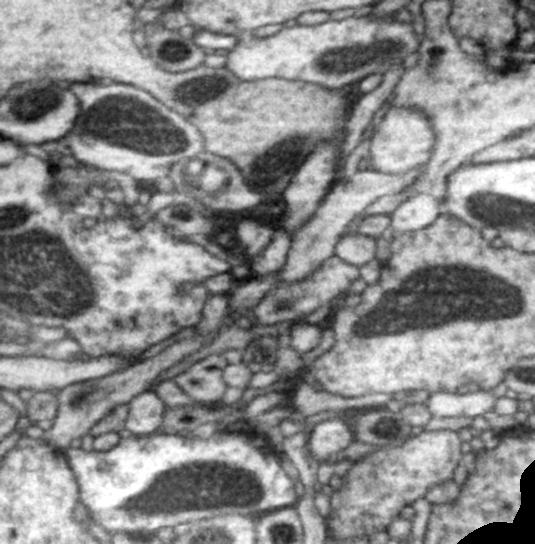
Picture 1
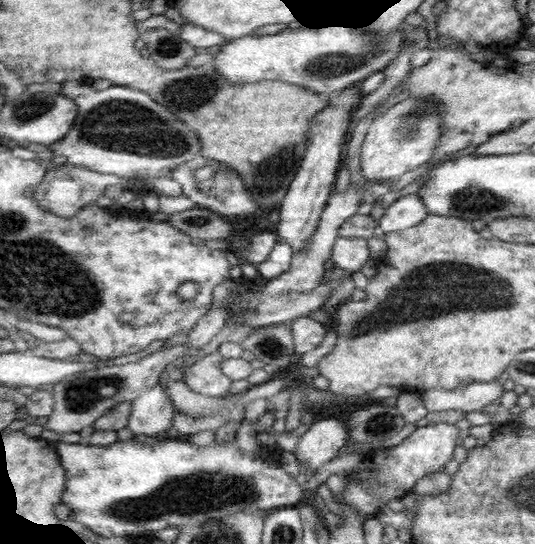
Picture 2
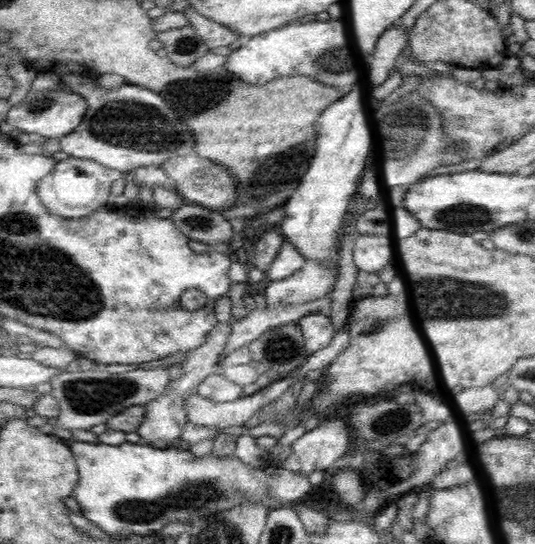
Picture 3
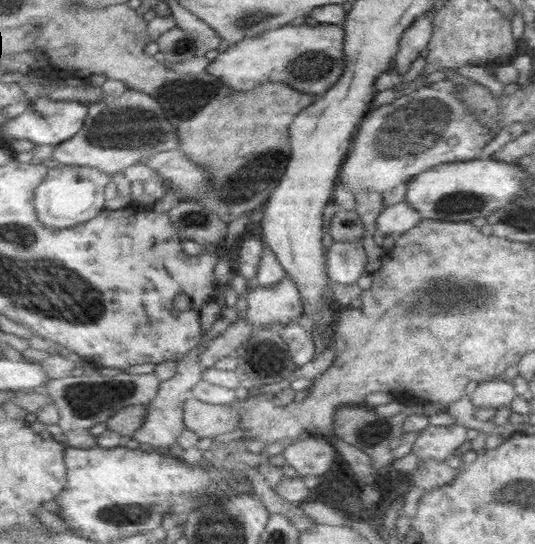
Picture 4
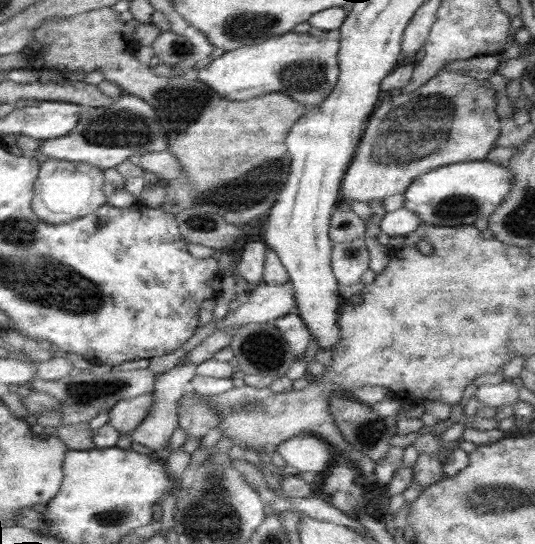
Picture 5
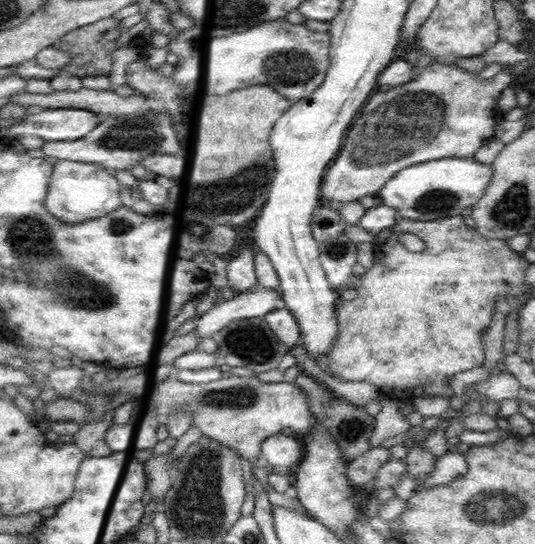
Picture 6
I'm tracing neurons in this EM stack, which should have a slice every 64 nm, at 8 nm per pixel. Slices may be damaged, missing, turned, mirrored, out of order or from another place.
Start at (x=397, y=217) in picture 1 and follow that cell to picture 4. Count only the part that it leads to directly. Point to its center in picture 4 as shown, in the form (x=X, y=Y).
(x=398, y=218)

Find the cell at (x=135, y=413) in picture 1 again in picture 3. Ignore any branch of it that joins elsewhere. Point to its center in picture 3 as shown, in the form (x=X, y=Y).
(x=166, y=417)

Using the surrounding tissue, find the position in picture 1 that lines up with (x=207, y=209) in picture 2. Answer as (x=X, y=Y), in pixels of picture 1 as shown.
(x=196, y=204)

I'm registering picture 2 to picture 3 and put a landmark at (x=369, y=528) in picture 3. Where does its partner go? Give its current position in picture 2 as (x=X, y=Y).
(x=360, y=532)

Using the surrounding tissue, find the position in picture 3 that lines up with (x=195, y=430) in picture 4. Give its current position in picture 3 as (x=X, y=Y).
(x=200, y=430)

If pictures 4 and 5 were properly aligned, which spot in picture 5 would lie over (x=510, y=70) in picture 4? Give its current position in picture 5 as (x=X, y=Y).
(x=510, y=59)

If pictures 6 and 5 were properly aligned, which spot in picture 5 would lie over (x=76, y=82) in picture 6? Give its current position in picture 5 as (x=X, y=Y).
(x=61, y=75)

